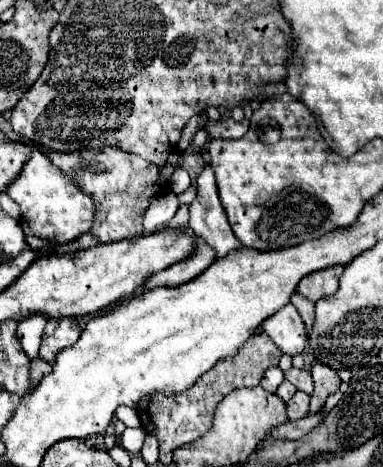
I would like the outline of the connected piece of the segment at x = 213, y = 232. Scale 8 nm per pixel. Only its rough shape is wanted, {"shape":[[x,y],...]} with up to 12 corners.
{"shape":[[212,166],[196,180],[190,228],[216,256],[240,248]]}

